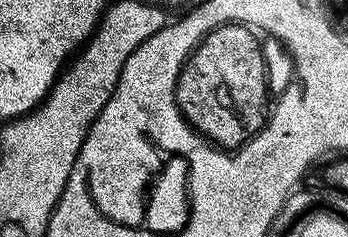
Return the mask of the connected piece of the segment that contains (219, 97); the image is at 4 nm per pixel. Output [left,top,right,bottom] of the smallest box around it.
[175,24,268,151]

